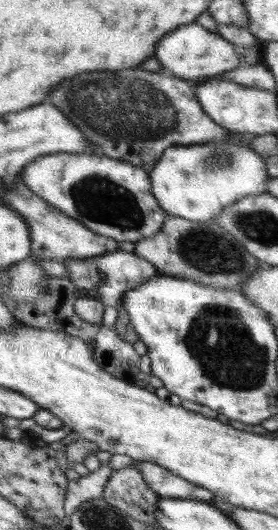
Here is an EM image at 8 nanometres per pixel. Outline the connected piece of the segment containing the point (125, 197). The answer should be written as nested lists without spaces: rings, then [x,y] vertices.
[[[60,153],[34,159],[19,173],[25,186],[98,235],[137,242],[158,233],[170,217],[151,192],[149,172],[98,154]]]

